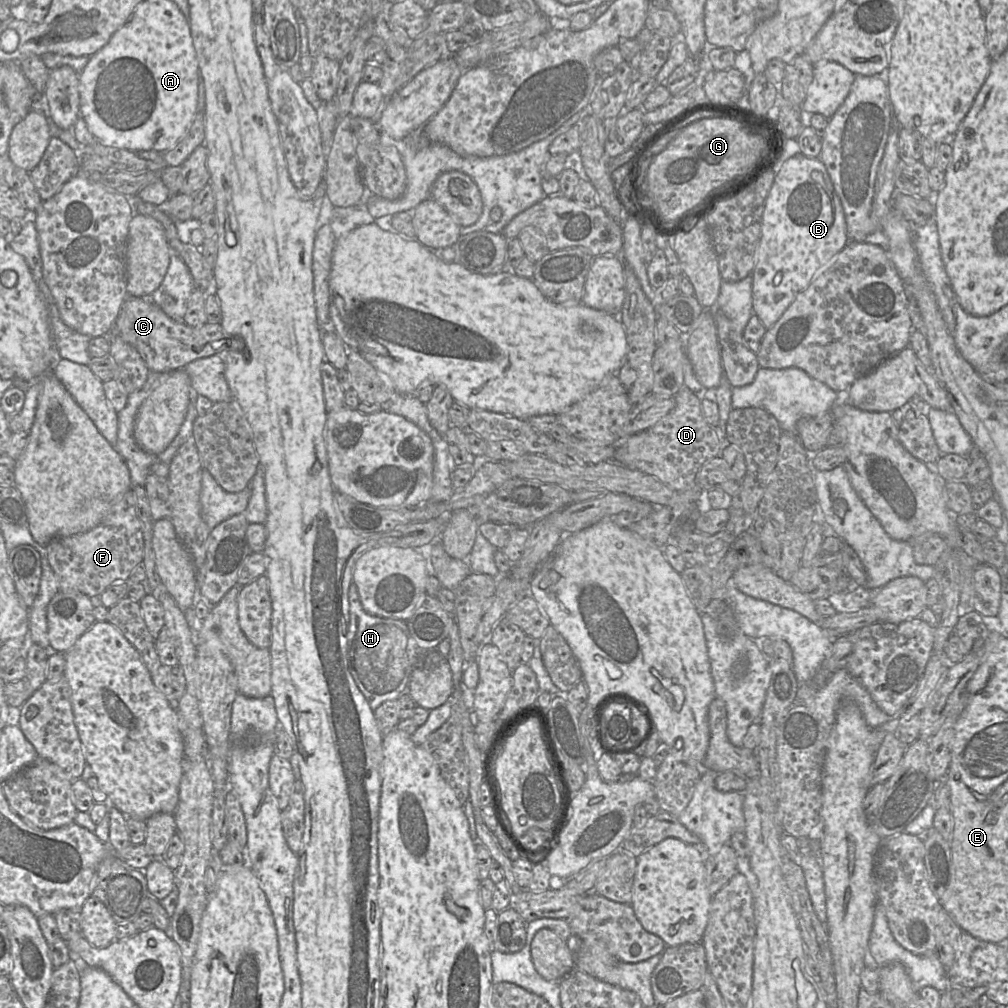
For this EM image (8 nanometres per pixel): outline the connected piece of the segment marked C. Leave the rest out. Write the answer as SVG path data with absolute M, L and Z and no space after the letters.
M128 296L115 322L114 332L139 352L151 372L182 369L197 359L225 351L228 342L221 324L206 323L201 327L190 327L183 321L170 318L149 297Z

